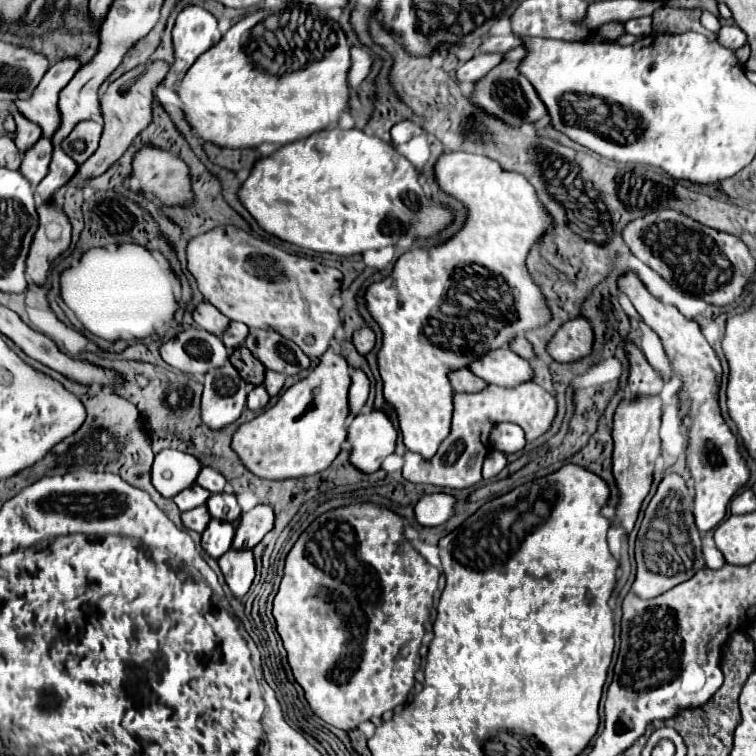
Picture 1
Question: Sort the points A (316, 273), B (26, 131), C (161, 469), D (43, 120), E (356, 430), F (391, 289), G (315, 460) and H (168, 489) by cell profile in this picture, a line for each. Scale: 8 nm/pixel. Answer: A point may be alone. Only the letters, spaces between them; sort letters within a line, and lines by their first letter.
A
B
C H
D
E
F
G

